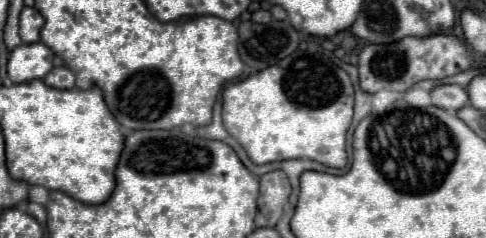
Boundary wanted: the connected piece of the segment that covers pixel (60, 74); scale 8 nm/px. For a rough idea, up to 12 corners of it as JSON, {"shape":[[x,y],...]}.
{"shape":[[67,66],[53,68],[43,82],[53,88],[75,88]]}

